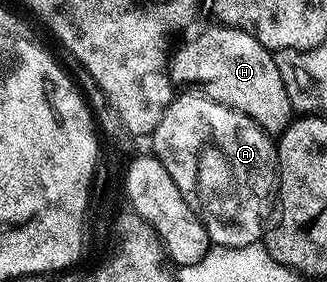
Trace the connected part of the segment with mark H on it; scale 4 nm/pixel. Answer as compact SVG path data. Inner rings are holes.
M207 26L169 58L172 83L179 88L194 88L207 97L239 110L266 130L278 136L293 120L293 107L285 92L281 72L277 72L275 55L249 32L234 30L232 26Z

